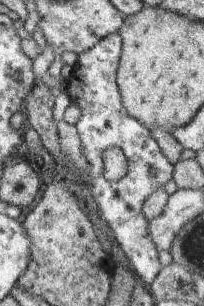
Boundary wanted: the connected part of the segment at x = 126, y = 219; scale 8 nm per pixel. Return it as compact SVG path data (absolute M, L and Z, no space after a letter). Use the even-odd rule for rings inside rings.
M118 34L105 35L100 41L91 48L85 49L84 52L78 54L77 62L73 65L69 78L66 79L66 91L71 101L77 103L82 111L81 117L77 124L78 133L81 141L81 154L86 158L91 172L90 186L91 194L99 207L101 217L105 223L114 232L114 237L129 261L130 269L140 278L146 285L150 287L156 279L158 273L162 269L162 265L158 260L158 249L154 245L149 235L148 220L143 214L144 200L157 187L164 187L165 183L173 177L173 163L161 152L158 142L152 137L150 130L140 123L135 117L129 116L124 104L122 96L117 84L117 69L121 56L122 38ZM116 145L124 151L126 159L128 159L128 173L112 183L108 179L104 179L102 163L102 153L110 147Z

